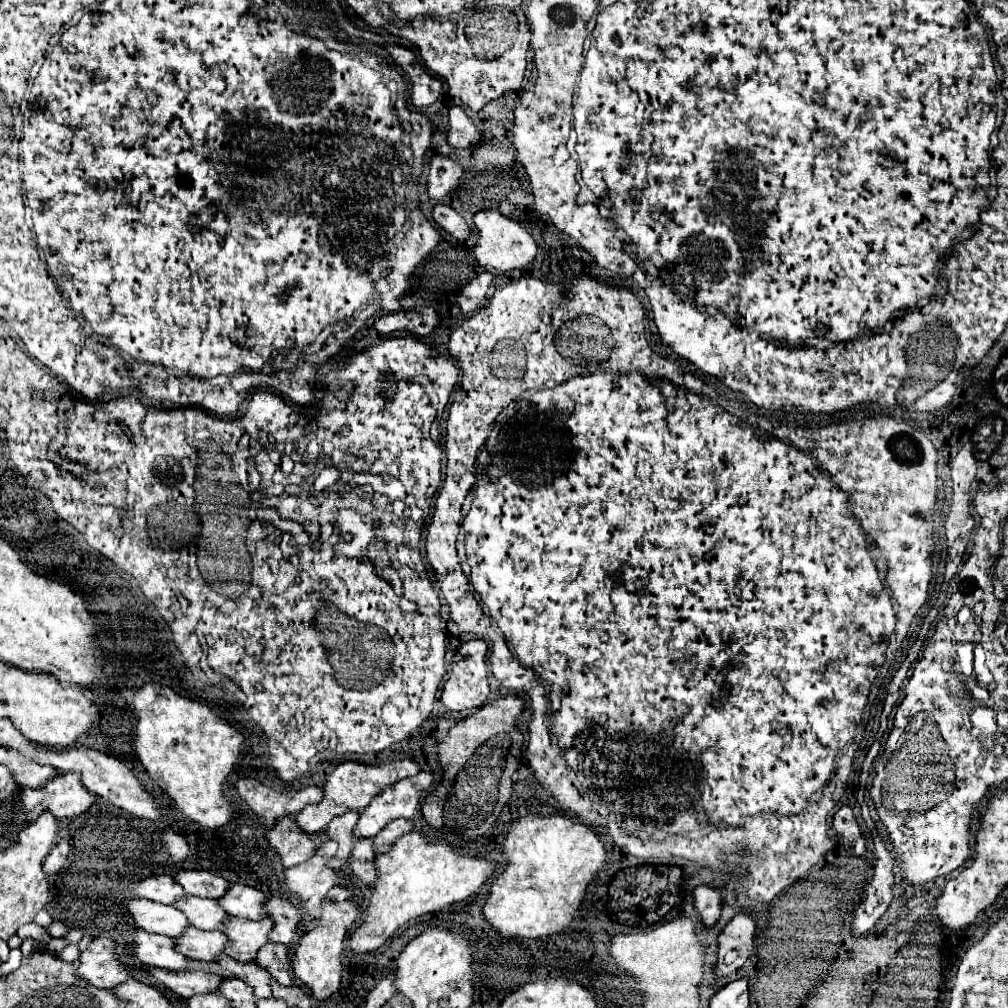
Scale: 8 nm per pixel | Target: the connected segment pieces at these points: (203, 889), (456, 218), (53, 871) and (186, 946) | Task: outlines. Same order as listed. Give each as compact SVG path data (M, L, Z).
M180 870L174 876L176 882L180 882L188 896L200 896L200 898L222 898L226 890L230 888L230 882L222 876L216 876L208 870Z
M436 204L434 206L434 220L448 232L452 234L454 238L458 240L464 240L464 238L470 238L470 226L466 224L466 220L450 206L444 206L444 204Z
M60 840L60 842L52 848L52 852L48 854L48 858L44 860L44 872L46 872L48 876L56 876L56 874L64 868L64 864L66 864L66 860L68 860L68 852L70 852L68 842L66 842L66 840Z
M190 928L190 934L178 938L178 944L182 954L188 954L188 958L216 964L218 956L228 944L228 936L224 932L204 932L198 928Z

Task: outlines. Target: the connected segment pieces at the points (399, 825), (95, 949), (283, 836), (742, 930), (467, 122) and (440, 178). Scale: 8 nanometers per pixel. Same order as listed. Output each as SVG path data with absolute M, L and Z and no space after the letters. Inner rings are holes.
M398 818L398 820L390 822L382 832L378 832L378 834L376 834L374 844L376 844L376 846L392 846L396 838L400 838L400 836L402 836L402 834L406 834L406 832L410 832L412 828L414 828L412 820Z
M102 934L80 954L78 976L86 978L90 984L98 988L116 988L130 978L128 966L120 960L116 952L116 942Z
M292 816L280 818L276 822L276 826L270 830L268 840L270 840L272 848L280 854L282 864L286 868L302 864L316 854L316 844L314 844L312 836L308 832L300 830L296 818L292 818Z
M738 912L728 924L726 928L720 932L718 936L718 942L720 942L720 948L718 948L718 964L716 964L716 974L720 976L730 976L732 972L740 970L744 966L744 962L752 956L754 952L754 938L756 938L756 928L758 928L758 922L756 922L756 916L752 912ZM730 950L738 950L738 958L732 962L732 964L726 964L724 962L724 956L726 952Z
M450 108L450 120L448 120L448 144L452 148L472 148L482 140L482 132L474 124L474 120L460 108Z
M436 154L430 162L430 176L428 176L430 198L442 200L450 196L460 186L462 176L464 176L464 168L458 162L454 162L448 156Z

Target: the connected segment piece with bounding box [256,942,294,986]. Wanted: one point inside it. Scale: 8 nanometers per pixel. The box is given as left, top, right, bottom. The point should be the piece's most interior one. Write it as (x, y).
(274, 956)

